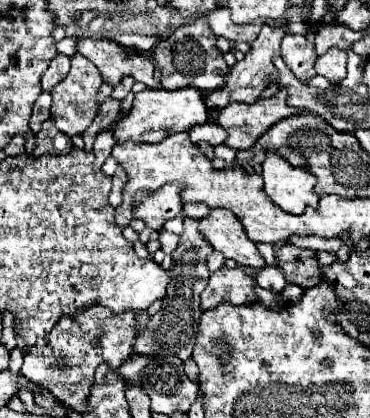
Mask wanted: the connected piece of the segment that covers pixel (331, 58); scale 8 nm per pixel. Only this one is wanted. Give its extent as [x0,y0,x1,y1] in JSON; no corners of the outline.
[315,49,347,85]

